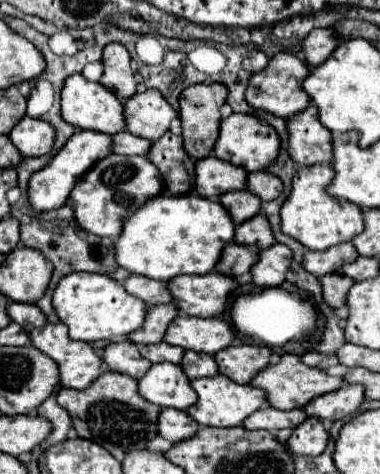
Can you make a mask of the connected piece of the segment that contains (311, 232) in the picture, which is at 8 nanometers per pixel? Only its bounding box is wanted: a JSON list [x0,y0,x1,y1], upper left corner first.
[281,164,363,250]

